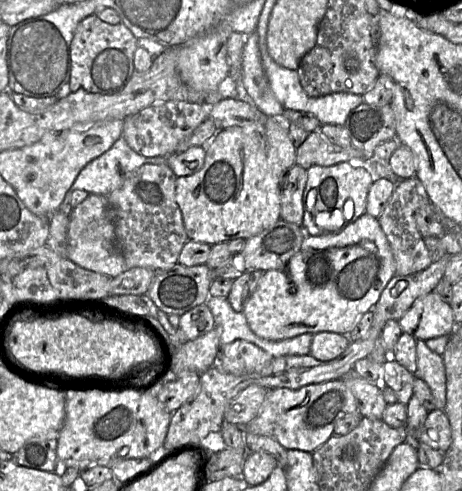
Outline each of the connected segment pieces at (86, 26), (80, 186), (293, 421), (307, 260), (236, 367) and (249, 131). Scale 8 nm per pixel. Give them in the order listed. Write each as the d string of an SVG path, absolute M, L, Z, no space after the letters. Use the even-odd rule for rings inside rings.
M92 14L84 18L75 31L70 45L71 92L84 90L94 94L114 94L121 91L135 72L134 53L139 40L121 22L111 25Z
M122 136L104 154L88 163L67 191L59 210L71 212L70 199L75 190L107 196L122 187L126 175L145 164L167 164L168 157L144 157L133 151Z
M343 379L310 384L297 390L267 390L258 415L244 428L245 432L269 436L286 450L313 453L334 435L335 424L349 414L358 413L356 399Z
M364 213L340 231L319 236L306 235L300 249L284 268L263 273L242 313L251 331L266 340L280 341L305 333L319 332L347 335L359 318L372 310L395 275L395 261L387 237L378 219ZM293 286L296 289L294 294L290 292Z
M235 340L220 346L213 366L225 373L244 375L261 371L273 358L253 343Z
M263 116L245 126L219 130L206 145L203 167L192 175L176 179L176 201L188 238L214 246L235 239L247 240L272 226L281 219L280 186L286 172L296 165L295 158L296 148L280 119Z

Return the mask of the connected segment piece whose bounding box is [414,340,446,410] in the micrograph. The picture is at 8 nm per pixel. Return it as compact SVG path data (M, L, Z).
M423 340L416 341L417 370L415 377L422 379L430 388L436 409L446 405L446 374L442 356L431 351Z

